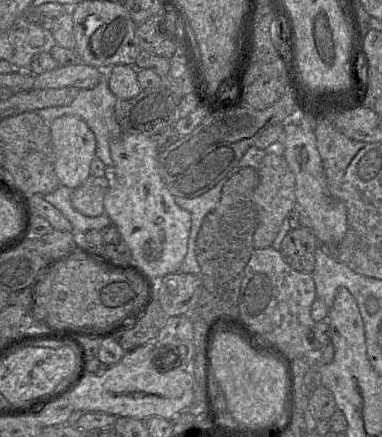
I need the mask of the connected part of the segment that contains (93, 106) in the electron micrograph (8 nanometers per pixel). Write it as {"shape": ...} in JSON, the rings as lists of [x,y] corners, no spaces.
{"shape":[[[104,71],[103,79],[93,89],[81,89],[76,98],[68,106],[49,107],[37,110],[36,113],[48,123],[64,115],[73,115],[83,120],[95,135],[95,156],[105,164],[109,174],[109,169],[112,166],[110,144],[122,136],[121,127],[117,123],[114,115],[114,108],[117,101],[118,98],[109,89],[106,71]]]}

